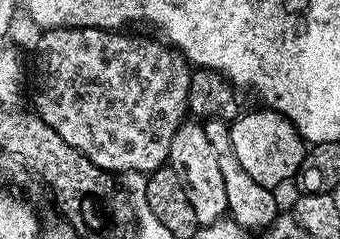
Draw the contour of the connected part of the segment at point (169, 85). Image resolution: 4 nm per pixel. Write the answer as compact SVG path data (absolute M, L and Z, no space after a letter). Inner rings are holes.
M53 27L43 30L34 45L32 67L30 63L30 79L31 82L33 79L37 89L32 97L33 104L31 103L31 106L36 115L42 121L45 121L46 125L54 129L71 148L78 149L80 153L88 160L93 161L94 165L102 168L103 171L111 171L118 175L142 171L142 174L148 175L167 164L171 138L180 127L188 111L189 77L192 71L188 61L178 51L166 46L163 42L155 38L152 38L152 40L148 37L128 33L130 32L110 31L102 27Z

